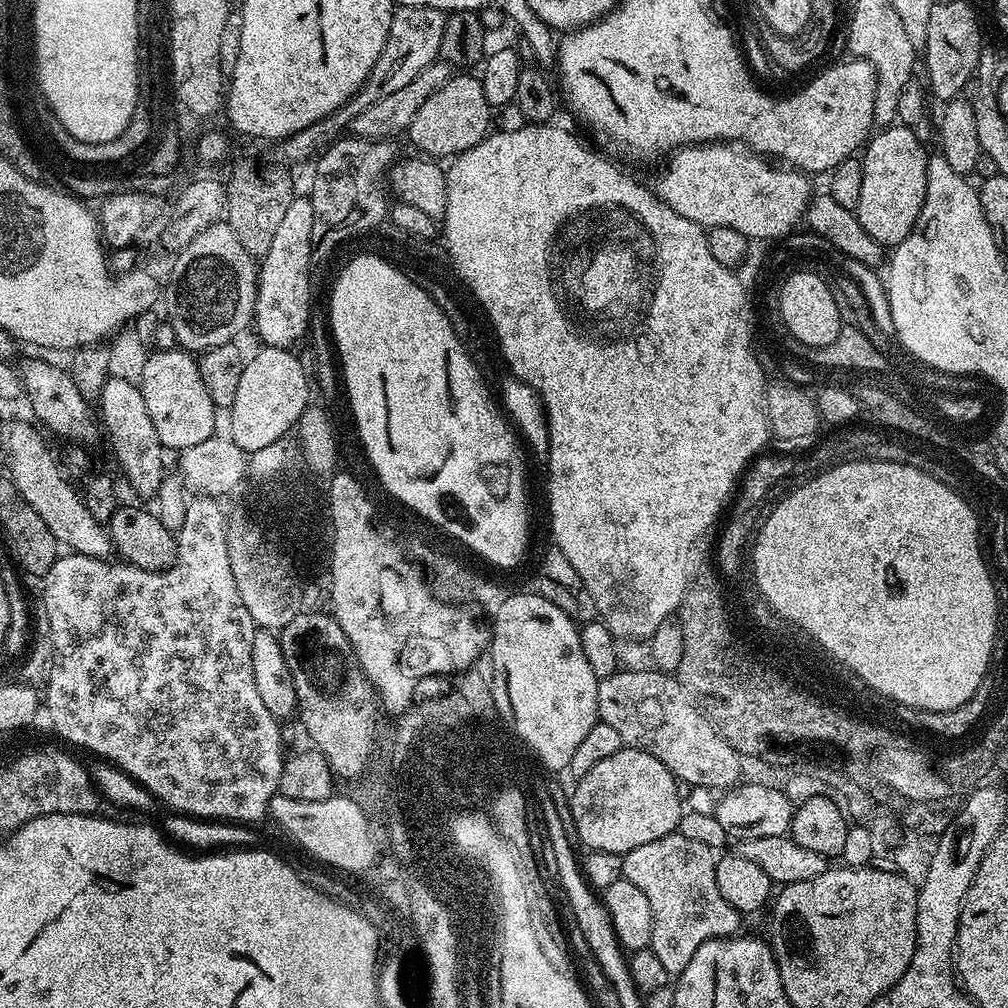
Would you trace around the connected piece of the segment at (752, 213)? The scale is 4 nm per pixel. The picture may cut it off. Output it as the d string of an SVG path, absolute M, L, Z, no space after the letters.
M697 142L676 149L667 160L668 165L661 170L660 177L654 183L655 195L666 202L670 210L682 214L682 218L690 218L690 222L700 224L706 230L730 226L738 230L738 234L747 236L749 241L772 242L780 232L788 231L794 223L805 219L810 199L809 177L799 170L789 170L787 167L771 168L768 165L771 163L763 155L746 150L739 142Z

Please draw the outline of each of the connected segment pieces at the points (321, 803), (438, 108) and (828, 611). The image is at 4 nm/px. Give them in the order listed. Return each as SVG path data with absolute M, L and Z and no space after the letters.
M277 793L271 799L269 815L308 853L349 874L354 868L366 866L372 856L372 846L366 834L366 826L360 812L356 810L357 807L357 803L342 794L320 799L318 802L301 802Z
M456 74L422 102L418 114L414 114L414 122L410 122L406 139L425 157L455 158L485 140L493 124L494 108L486 102L479 79L472 74Z
M888 464L853 465L836 469L831 476L816 480L816 484L804 488L803 492L797 492L796 496L779 507L768 521L768 526L761 530L763 535L760 545L751 545L750 548L750 576L756 579L755 587L777 617L783 616L788 624L794 620L800 621L800 624L811 629L827 644L824 652L831 649L836 655L844 657L857 672L868 678L876 693L897 705L905 704L913 710L954 711L970 699L969 693L984 671L989 641L992 640L992 587L985 576L984 565L980 563L976 548L976 524L973 524L972 514L952 492L910 468Z

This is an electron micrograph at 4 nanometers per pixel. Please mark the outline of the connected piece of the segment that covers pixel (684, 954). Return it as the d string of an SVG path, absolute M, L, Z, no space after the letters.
M674 831L666 838L658 838L658 842L646 842L646 846L638 846L638 850L623 855L623 879L634 882L650 902L650 914L654 918L650 947L669 974L686 970L686 962L694 958L694 950L702 942L737 935L742 920L742 913L730 906L718 890L717 857L712 856L702 841L680 835Z

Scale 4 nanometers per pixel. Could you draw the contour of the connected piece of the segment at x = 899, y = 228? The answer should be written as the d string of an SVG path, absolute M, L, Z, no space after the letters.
M902 123L881 127L879 131L867 141L862 152L862 195L858 197L855 214L862 222L862 230L891 250L904 241L906 234L914 230L914 222L918 222L926 198L929 153L924 152L917 133Z

